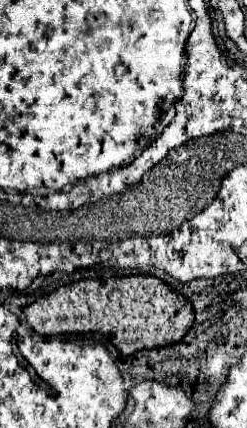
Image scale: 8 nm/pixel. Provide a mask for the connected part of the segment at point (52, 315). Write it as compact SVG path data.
M153 275L81 279L39 297L23 309L27 323L39 335L65 335L97 331L109 335L111 343L123 353L133 355L141 349L155 349L179 343L193 325L191 301L165 281Z

